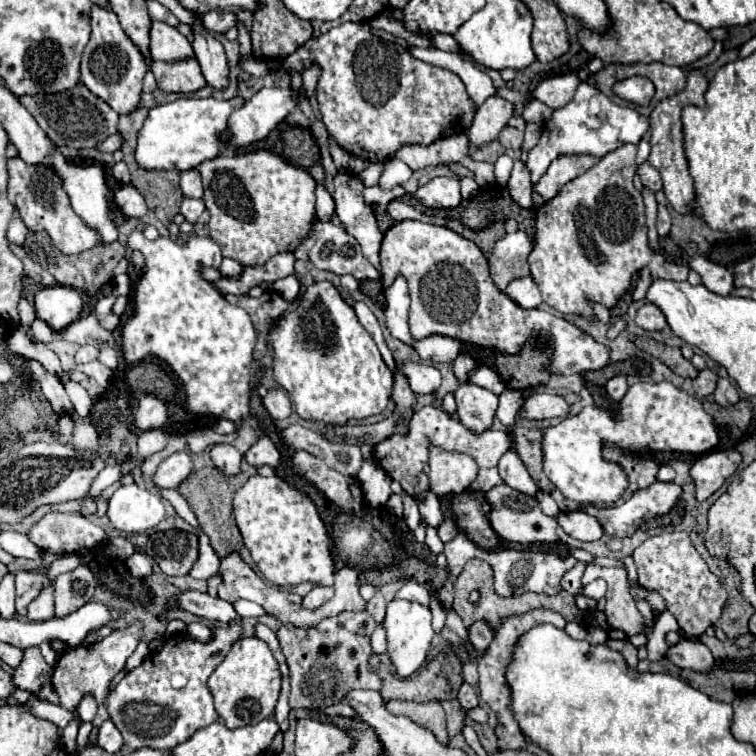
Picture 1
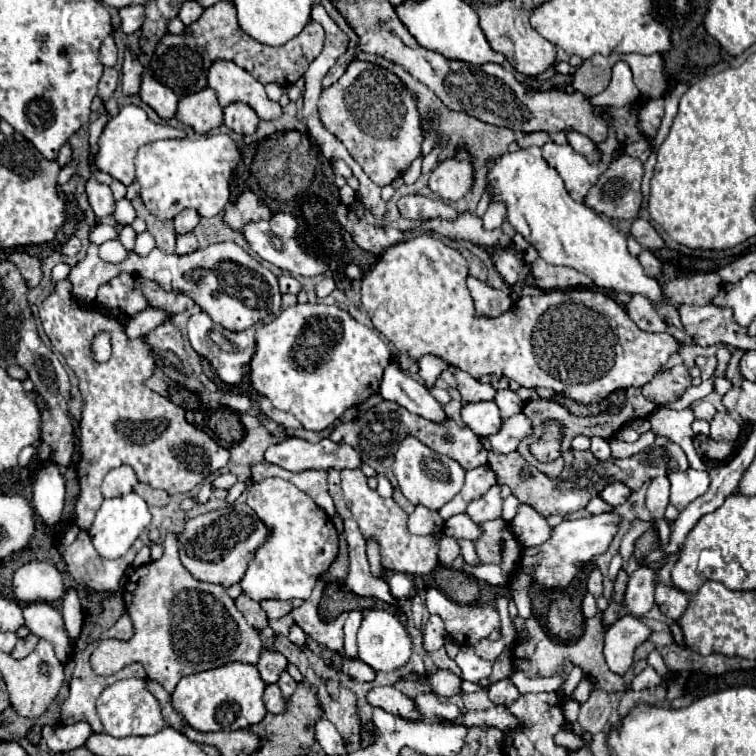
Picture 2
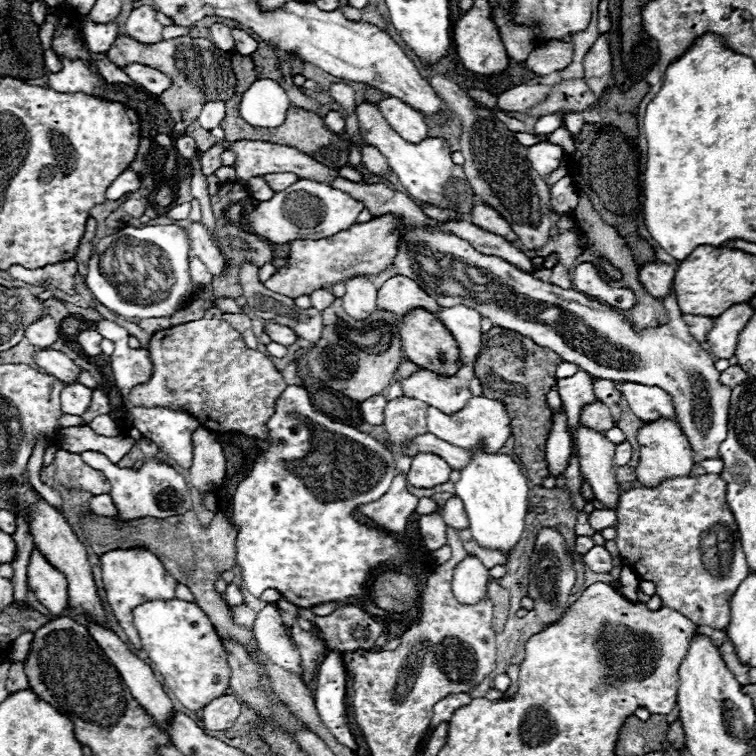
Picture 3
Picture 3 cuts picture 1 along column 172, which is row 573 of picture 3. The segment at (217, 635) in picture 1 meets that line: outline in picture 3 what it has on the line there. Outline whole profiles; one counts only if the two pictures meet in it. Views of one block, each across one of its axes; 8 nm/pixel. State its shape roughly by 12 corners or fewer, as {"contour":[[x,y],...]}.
{"contour":[[720,474],[618,498],[616,546],[664,606],[724,630],[750,574]]}

